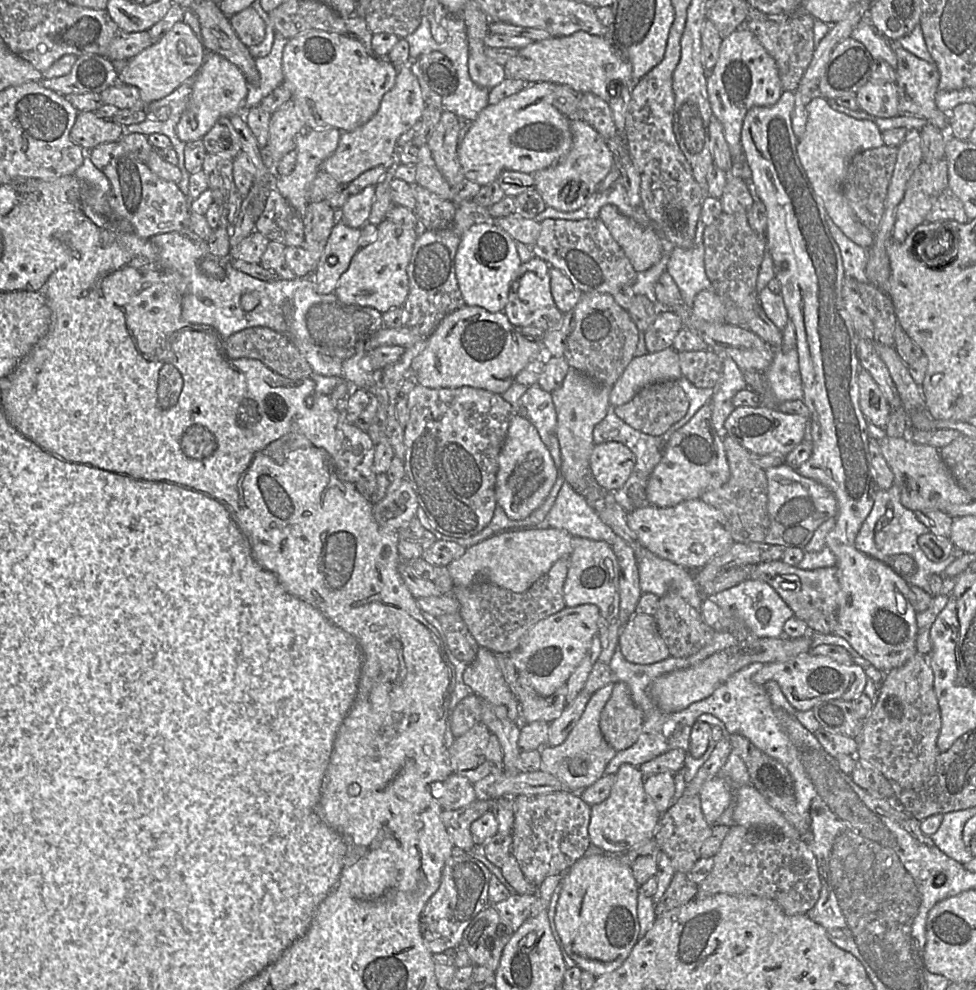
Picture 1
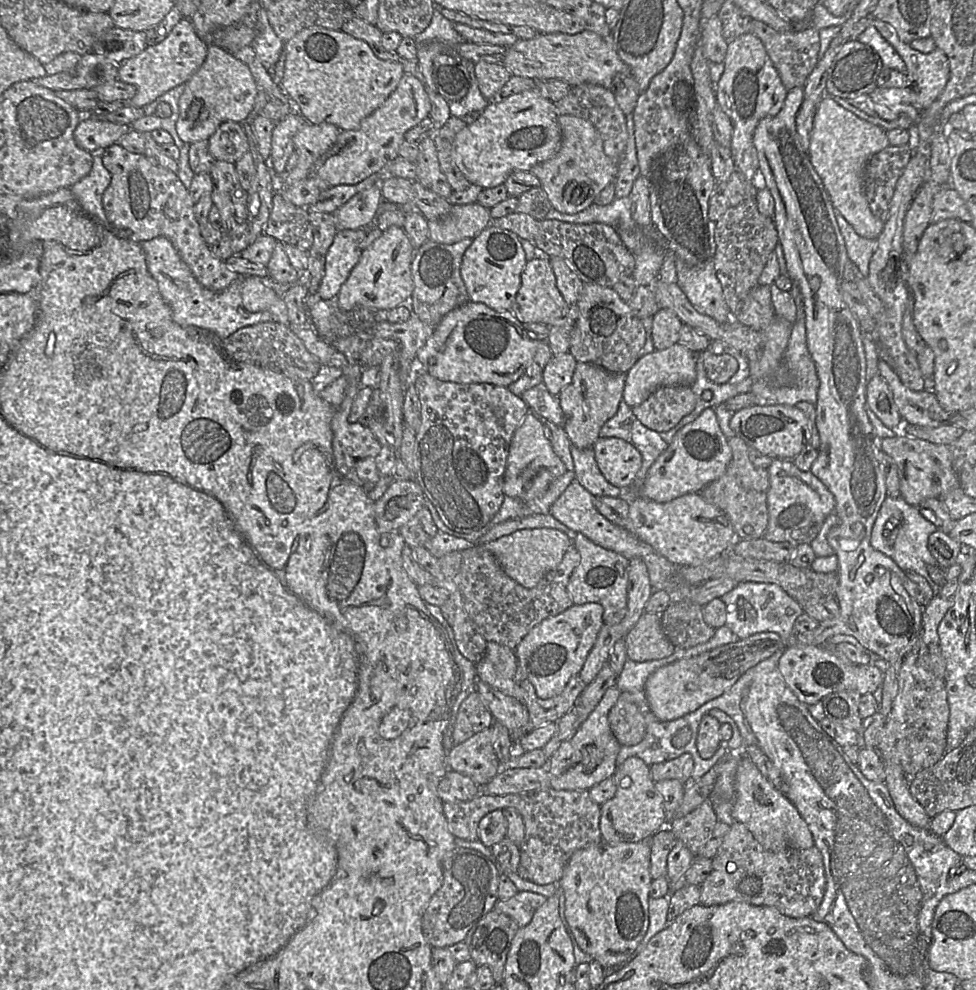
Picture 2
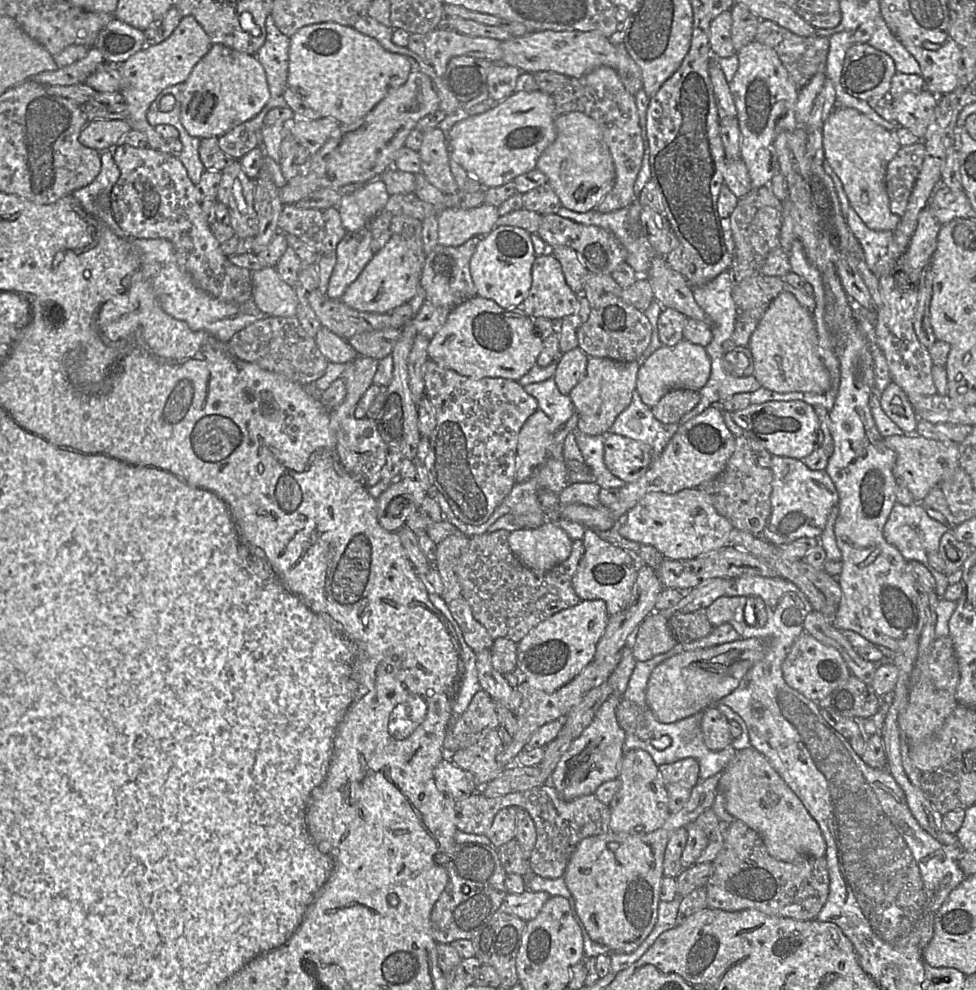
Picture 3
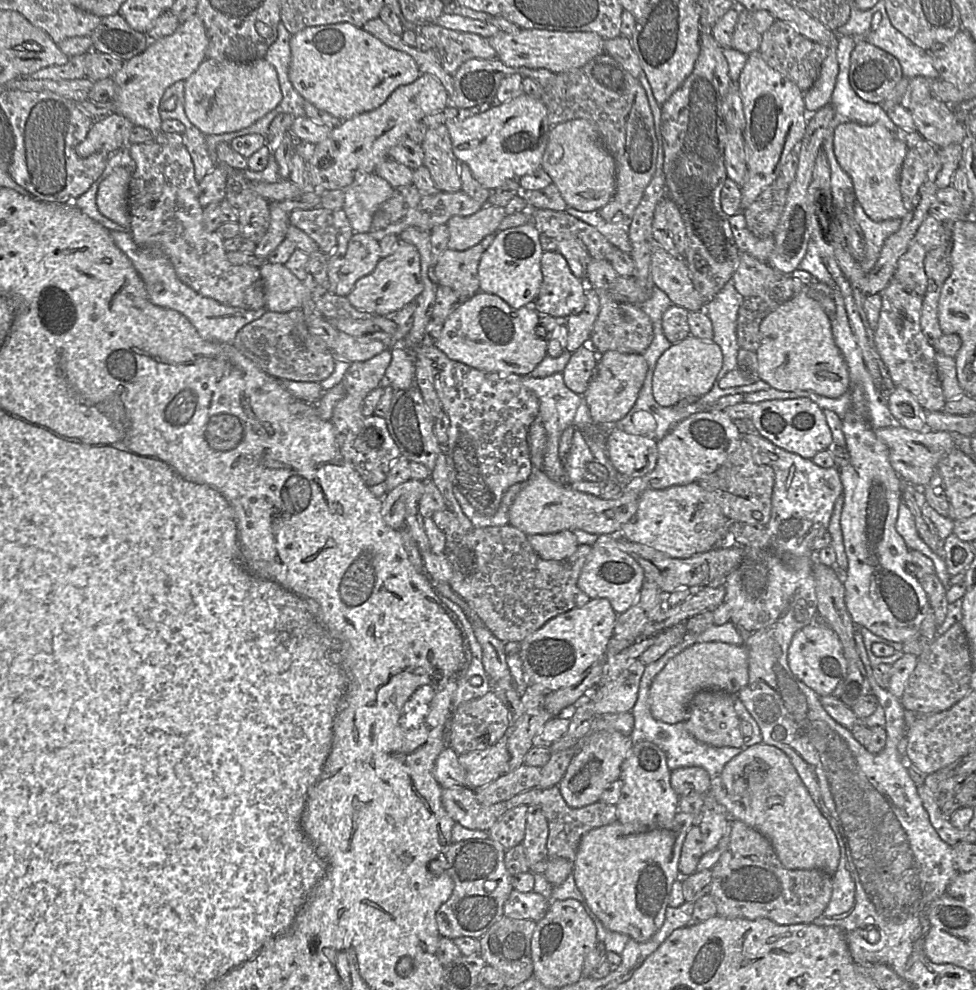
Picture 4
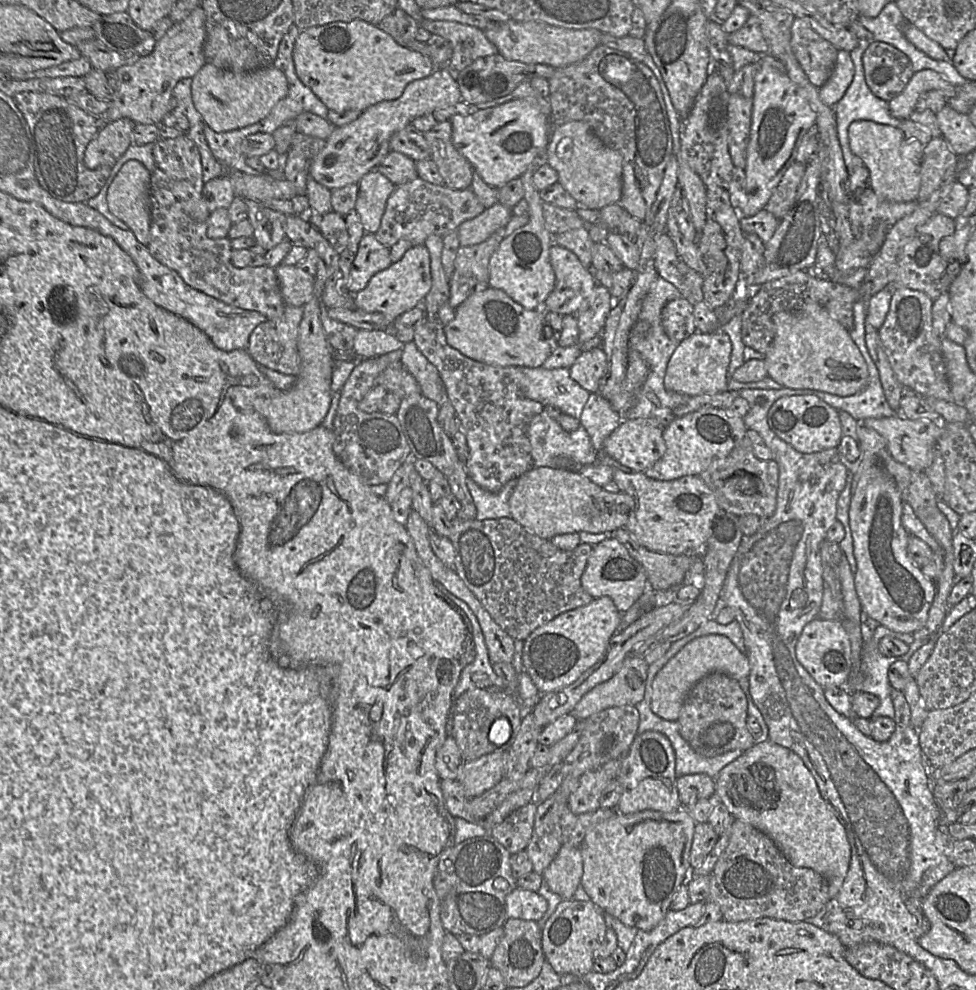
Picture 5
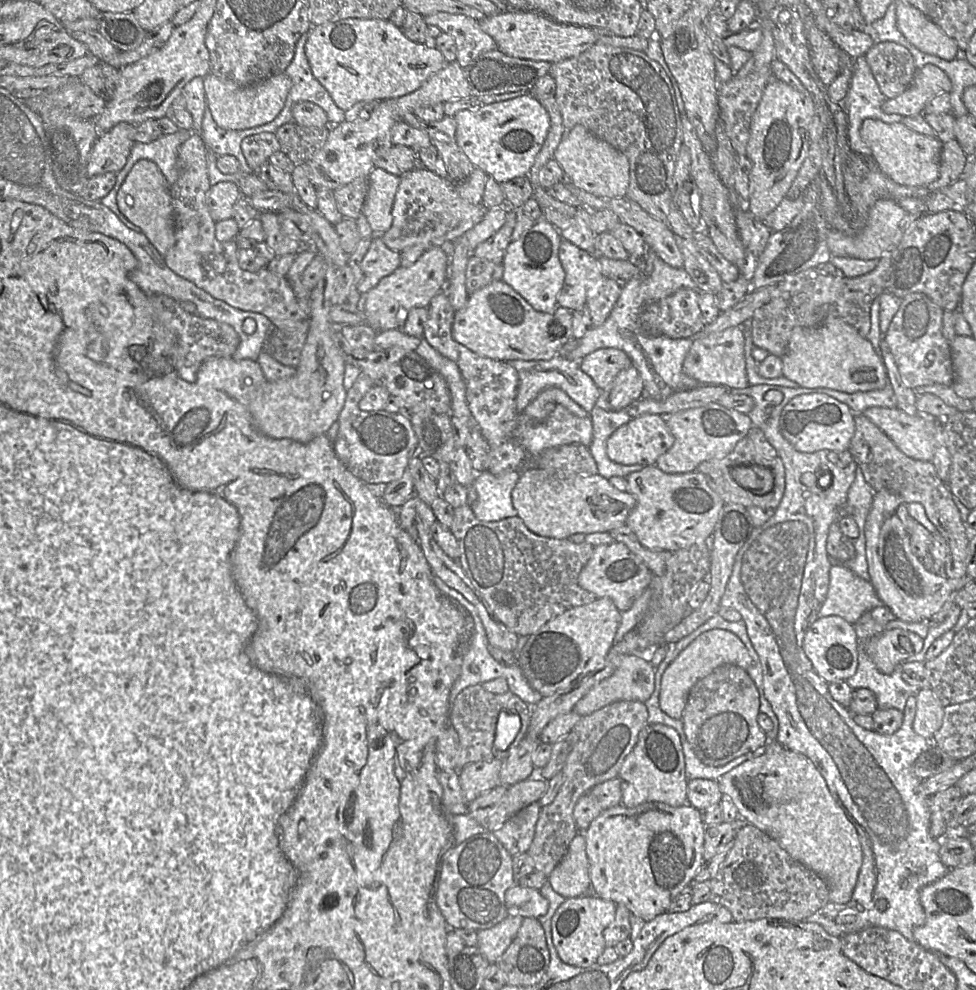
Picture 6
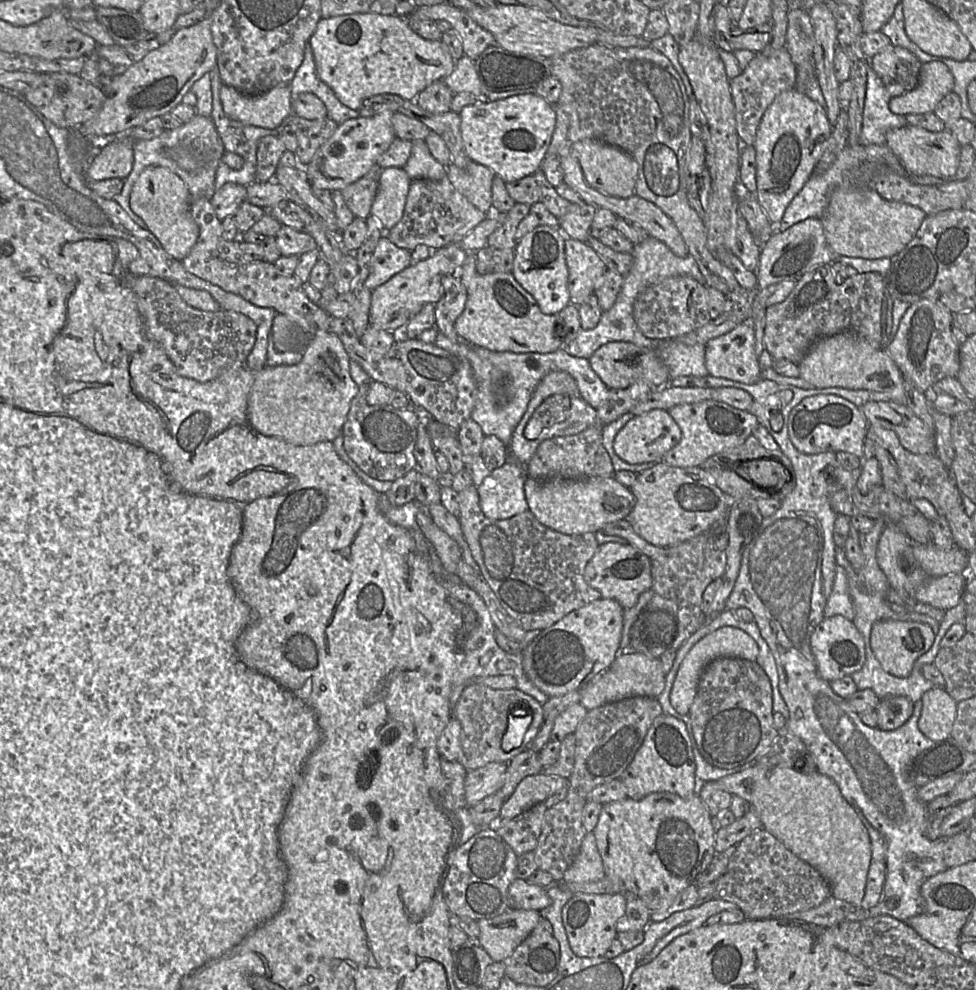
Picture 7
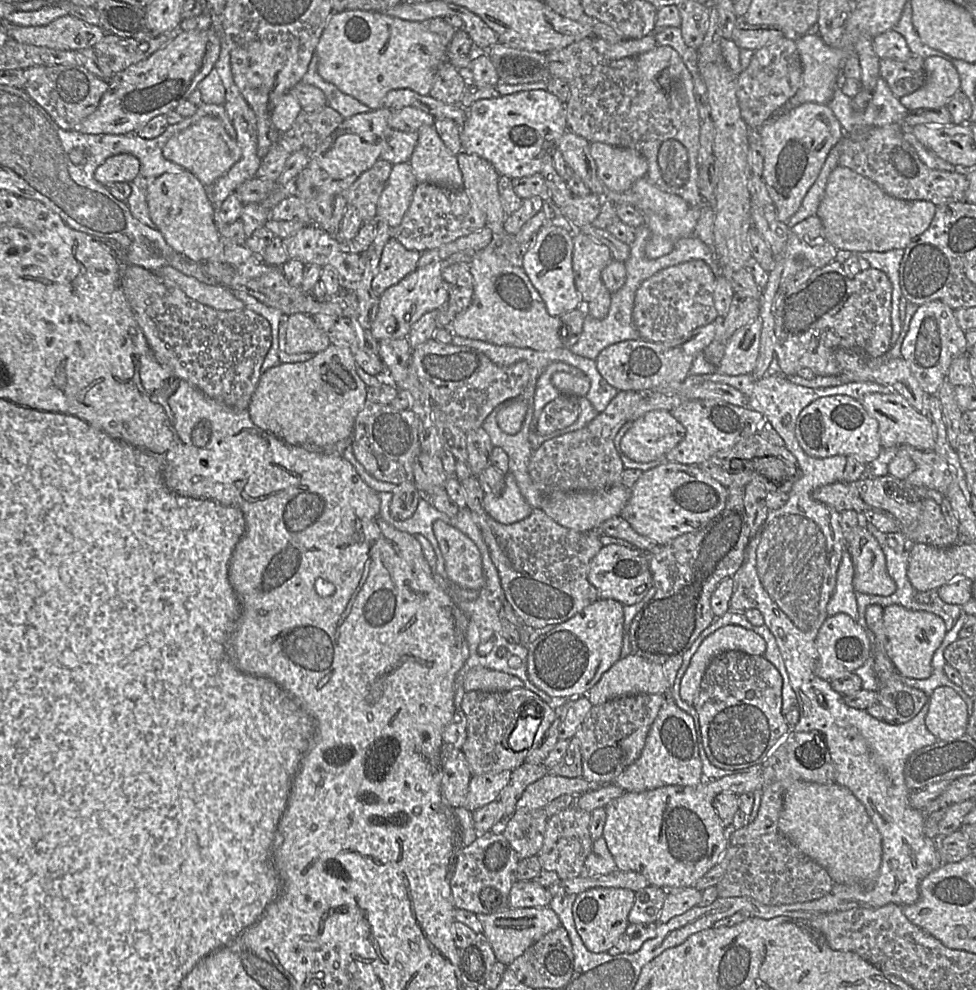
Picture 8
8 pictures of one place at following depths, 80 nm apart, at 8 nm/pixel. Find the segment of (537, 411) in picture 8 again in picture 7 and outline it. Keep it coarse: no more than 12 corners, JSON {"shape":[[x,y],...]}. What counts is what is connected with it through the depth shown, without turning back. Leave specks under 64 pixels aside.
{"shape":[[567,372],[548,373],[537,385],[512,436],[525,426],[545,399],[556,394],[581,397]]}

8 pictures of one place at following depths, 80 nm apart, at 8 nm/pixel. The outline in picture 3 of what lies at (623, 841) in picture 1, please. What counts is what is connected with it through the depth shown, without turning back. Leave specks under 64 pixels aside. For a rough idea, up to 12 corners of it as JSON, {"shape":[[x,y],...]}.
{"shape":[[626,752],[609,830],[648,834],[671,815],[659,767]]}

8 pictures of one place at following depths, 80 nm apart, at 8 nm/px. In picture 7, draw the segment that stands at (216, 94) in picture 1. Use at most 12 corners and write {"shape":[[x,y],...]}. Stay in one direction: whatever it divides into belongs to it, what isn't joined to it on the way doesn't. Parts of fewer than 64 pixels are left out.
{"shape":[[223,84],[226,116],[276,129],[293,114],[289,84],[246,95]]}

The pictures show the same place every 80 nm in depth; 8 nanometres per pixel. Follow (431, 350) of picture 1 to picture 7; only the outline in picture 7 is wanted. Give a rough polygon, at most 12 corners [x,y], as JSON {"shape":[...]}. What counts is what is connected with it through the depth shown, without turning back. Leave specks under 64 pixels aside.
{"shape":[[468,253],[461,339],[497,352],[551,353],[565,327],[511,272],[480,275]]}

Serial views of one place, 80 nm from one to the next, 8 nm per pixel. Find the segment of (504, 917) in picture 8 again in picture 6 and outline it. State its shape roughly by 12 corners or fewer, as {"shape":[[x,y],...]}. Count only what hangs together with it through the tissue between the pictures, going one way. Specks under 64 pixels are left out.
{"shape":[[508,915],[477,931],[477,947],[490,964],[511,944],[523,919]]}

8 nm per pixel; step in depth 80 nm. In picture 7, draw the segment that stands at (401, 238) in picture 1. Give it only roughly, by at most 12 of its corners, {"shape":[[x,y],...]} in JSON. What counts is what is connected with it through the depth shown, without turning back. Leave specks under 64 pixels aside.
{"shape":[[450,243],[372,290],[370,326],[399,332],[467,259]]}

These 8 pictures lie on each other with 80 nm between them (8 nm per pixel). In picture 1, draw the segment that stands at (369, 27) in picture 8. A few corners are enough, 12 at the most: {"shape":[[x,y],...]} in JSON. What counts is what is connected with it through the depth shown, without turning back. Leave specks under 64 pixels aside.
{"shape":[[344,35],[287,40],[283,83],[305,128],[349,132],[398,66]]}

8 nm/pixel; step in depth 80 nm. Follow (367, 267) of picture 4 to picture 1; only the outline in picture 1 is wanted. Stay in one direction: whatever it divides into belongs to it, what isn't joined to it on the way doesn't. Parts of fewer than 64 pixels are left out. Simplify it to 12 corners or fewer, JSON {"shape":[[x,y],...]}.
{"shape":[[338,216],[309,275],[317,293],[334,293],[360,249],[360,229]]}

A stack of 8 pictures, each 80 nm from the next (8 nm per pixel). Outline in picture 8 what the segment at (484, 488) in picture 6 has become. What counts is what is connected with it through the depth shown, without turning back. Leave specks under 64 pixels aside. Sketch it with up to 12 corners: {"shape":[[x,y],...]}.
{"shape":[[511,472],[500,494],[485,493],[487,513],[502,524],[527,518],[533,508]]}

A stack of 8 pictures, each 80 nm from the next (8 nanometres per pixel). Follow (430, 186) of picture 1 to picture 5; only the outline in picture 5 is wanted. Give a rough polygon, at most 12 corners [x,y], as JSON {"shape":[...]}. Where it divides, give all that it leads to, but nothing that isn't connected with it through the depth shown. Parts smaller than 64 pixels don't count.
{"shape":[[450,120],[422,134],[442,184],[468,189],[475,171],[452,143]]}

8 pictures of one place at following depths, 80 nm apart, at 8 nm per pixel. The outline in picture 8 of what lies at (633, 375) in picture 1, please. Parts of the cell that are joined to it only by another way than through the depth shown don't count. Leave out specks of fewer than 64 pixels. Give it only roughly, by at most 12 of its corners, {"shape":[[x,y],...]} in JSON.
{"shape":[[756,317],[729,339],[716,371],[751,375],[760,351]]}

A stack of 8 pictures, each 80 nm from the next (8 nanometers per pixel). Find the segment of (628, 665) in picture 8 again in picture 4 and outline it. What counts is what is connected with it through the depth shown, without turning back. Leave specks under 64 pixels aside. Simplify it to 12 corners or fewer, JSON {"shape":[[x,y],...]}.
{"shape":[[635,659],[586,694],[596,715],[631,712],[644,670]]}

